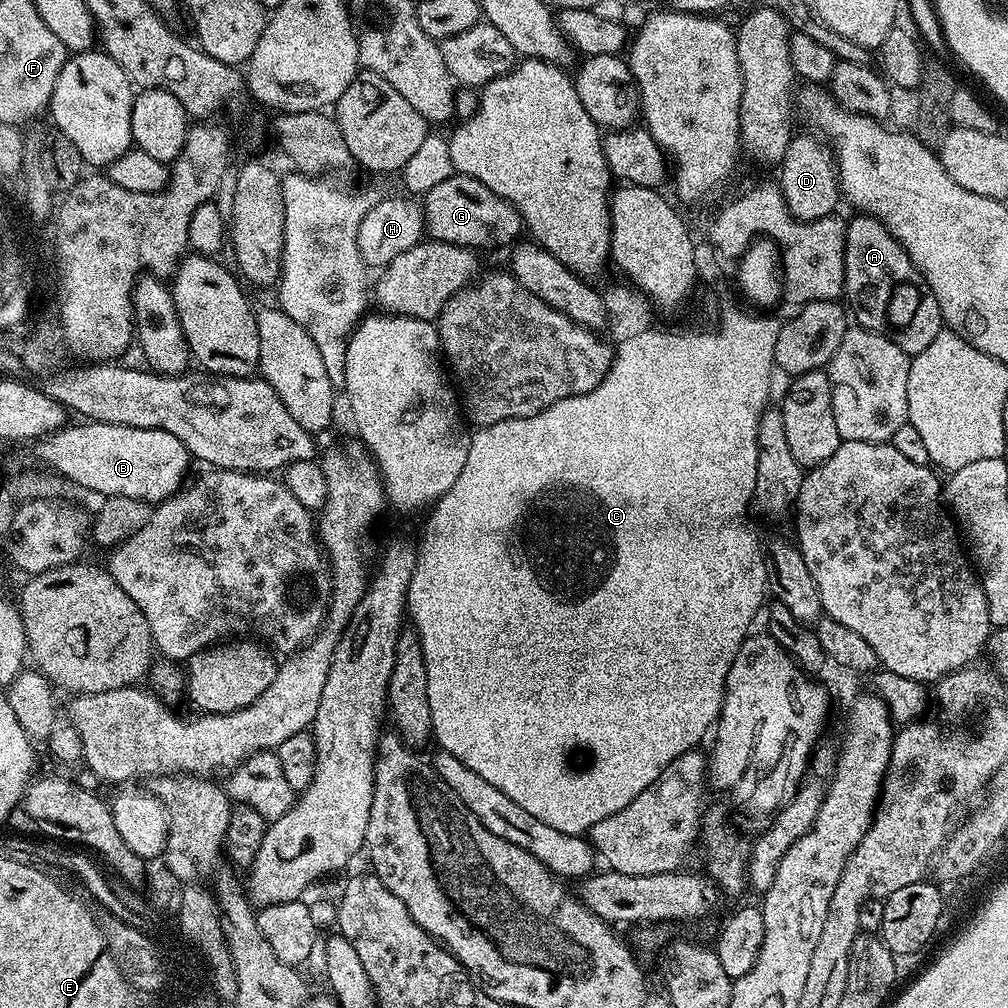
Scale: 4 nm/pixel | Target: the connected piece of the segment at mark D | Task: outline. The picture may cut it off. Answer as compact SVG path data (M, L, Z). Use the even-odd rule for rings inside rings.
M796 134L793 135L790 146L786 146L786 154L779 162L780 193L795 219L805 221L831 216L837 211L836 203L841 203L842 193L840 177L836 175L836 161L833 153L825 148L812 136Z

